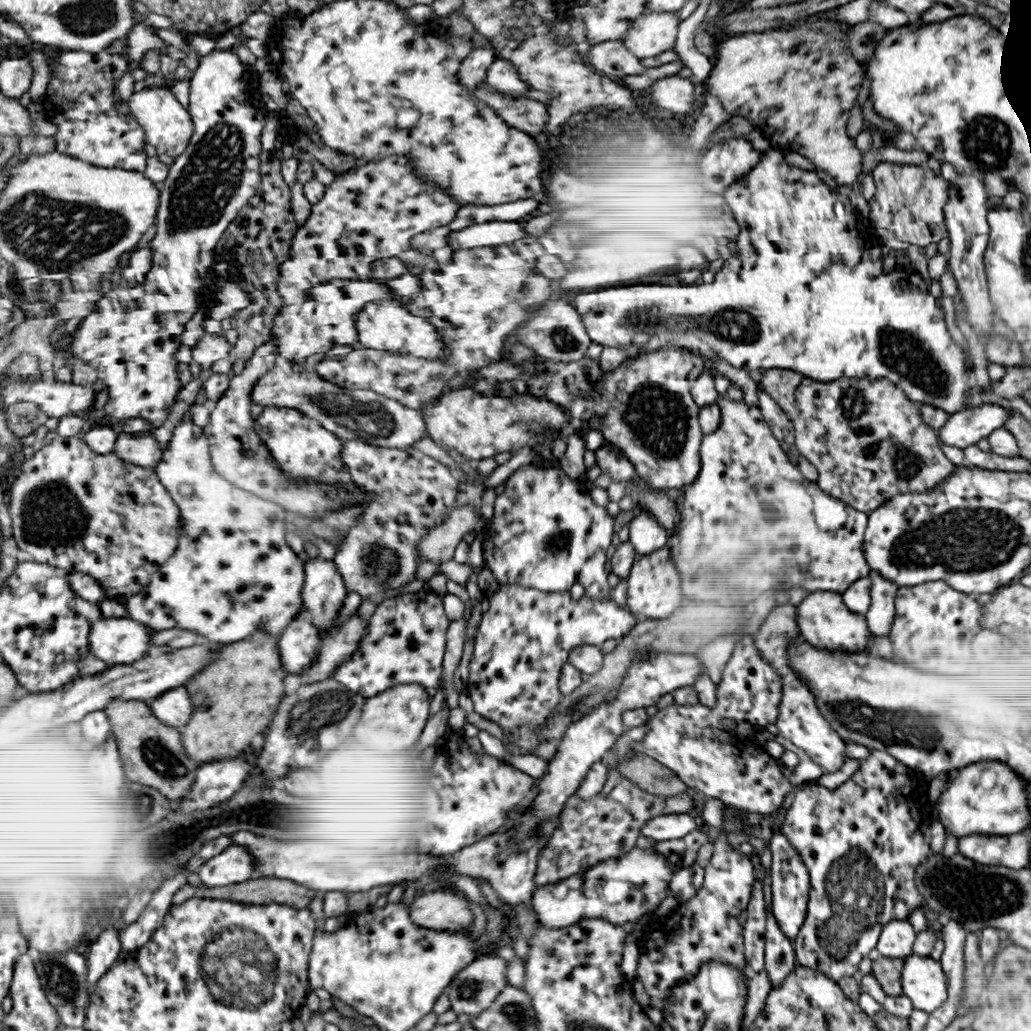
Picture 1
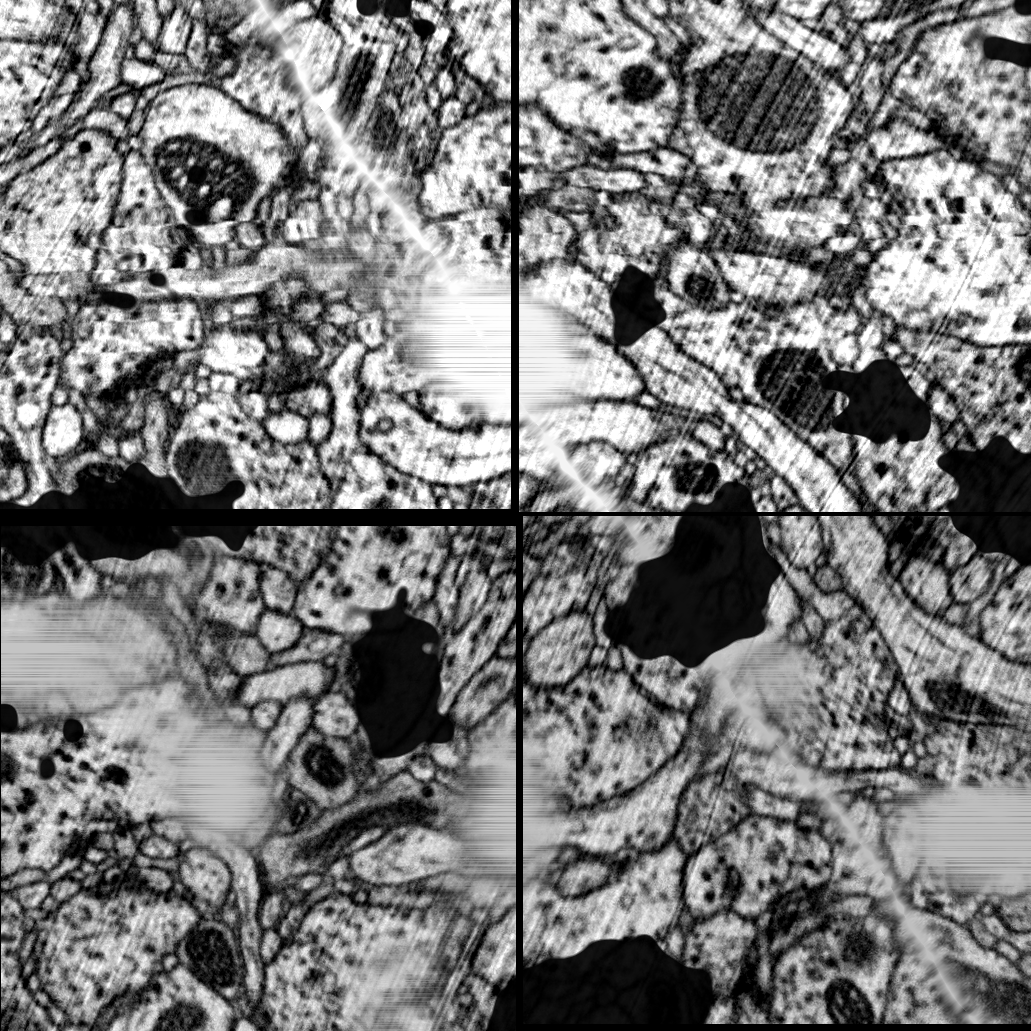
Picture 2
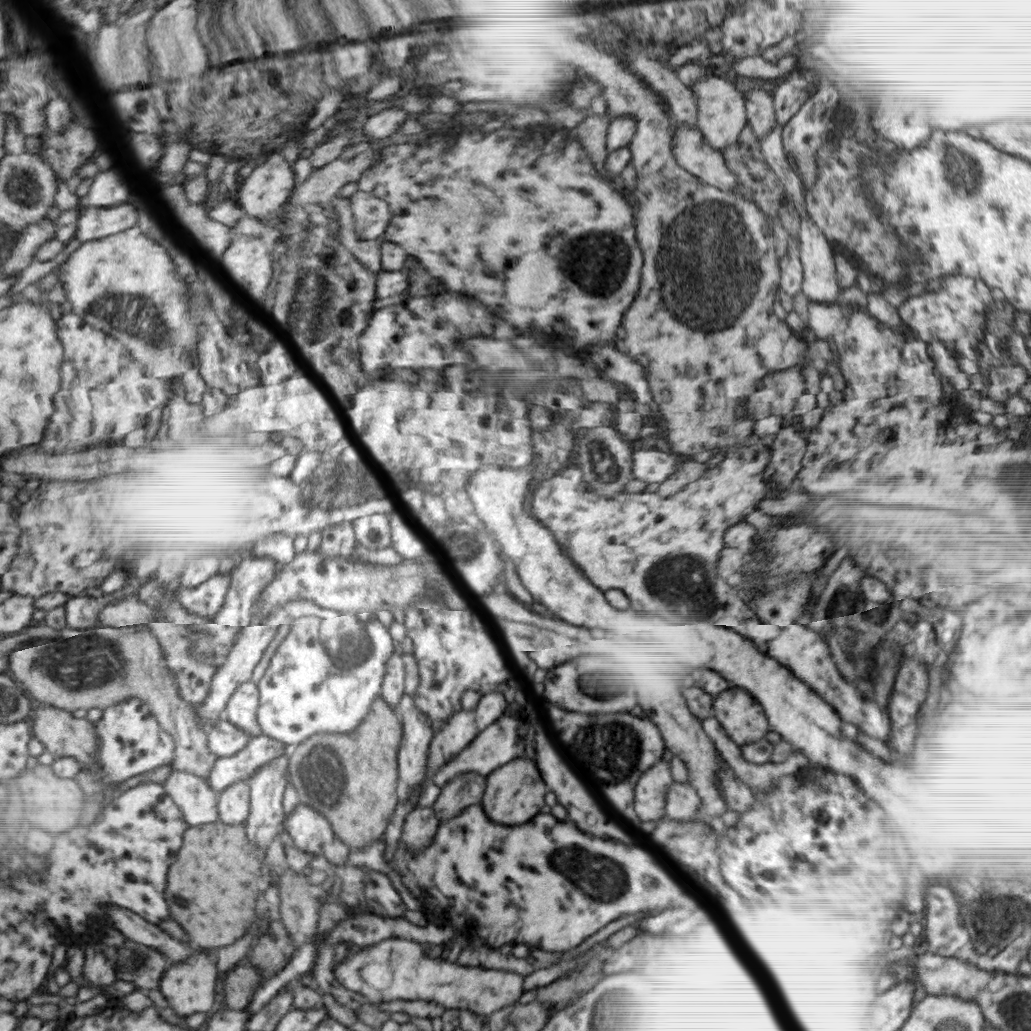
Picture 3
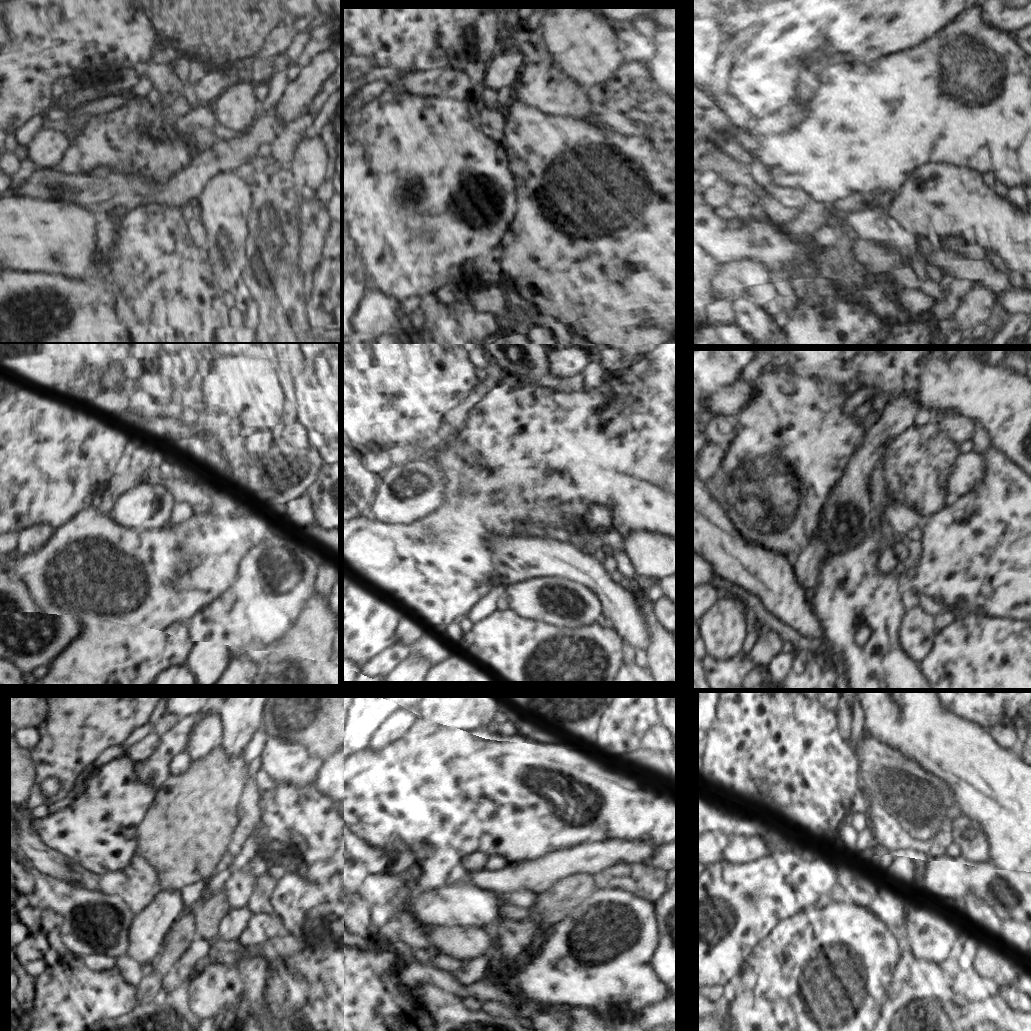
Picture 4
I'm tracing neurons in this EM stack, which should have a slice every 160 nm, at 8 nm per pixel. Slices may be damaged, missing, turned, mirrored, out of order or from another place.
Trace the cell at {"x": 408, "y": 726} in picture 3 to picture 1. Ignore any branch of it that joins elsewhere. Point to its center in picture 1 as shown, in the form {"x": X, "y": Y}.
{"x": 325, "y": 588}

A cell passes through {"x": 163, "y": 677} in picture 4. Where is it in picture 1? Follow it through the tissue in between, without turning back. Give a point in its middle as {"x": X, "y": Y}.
{"x": 119, "y": 640}

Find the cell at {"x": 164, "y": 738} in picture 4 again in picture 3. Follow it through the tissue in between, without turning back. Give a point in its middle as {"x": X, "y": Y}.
{"x": 262, "y": 749}

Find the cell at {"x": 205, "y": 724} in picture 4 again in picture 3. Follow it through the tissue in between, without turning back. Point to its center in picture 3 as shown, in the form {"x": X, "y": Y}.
{"x": 235, "y": 805}

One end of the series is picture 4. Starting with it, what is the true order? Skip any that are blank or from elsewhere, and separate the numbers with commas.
4, 3, 2, 1

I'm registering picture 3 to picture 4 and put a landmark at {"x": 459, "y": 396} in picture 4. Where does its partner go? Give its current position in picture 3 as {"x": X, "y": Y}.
{"x": 522, "y": 461}

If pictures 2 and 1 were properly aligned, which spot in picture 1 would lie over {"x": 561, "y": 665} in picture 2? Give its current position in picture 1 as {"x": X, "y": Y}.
{"x": 406, "y": 720}

